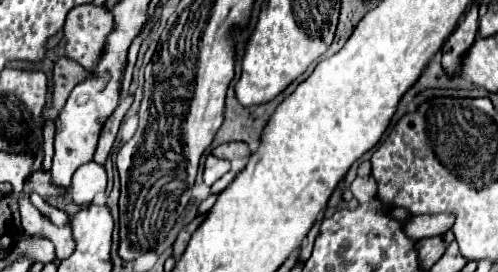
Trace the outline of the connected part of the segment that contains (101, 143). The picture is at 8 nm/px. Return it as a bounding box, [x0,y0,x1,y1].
[93,94,133,165]

